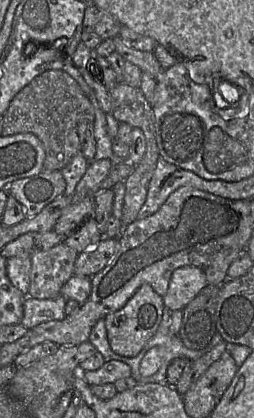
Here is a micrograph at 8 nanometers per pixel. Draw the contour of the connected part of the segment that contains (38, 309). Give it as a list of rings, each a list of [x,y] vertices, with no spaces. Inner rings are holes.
[[[61,294],[53,299],[26,296],[23,304],[24,315],[20,324],[26,329],[31,329],[44,322],[64,319],[67,300]]]

